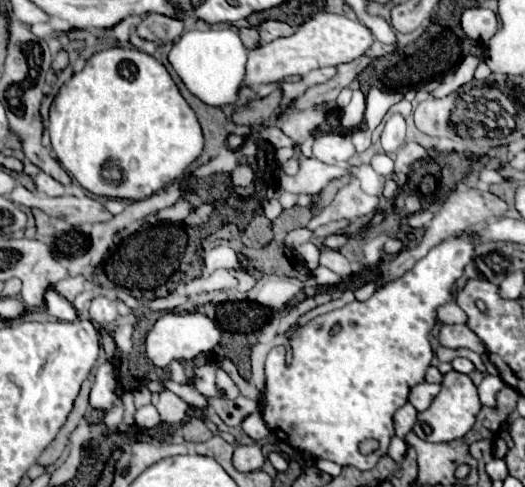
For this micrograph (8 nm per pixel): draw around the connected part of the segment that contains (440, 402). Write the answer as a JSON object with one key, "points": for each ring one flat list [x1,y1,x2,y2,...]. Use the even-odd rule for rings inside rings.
{"points":[[449,371,441,383,441,393,433,399,431,407,423,413,417,415,417,423,413,427,413,431,425,439,425,441,433,441,433,443,447,443,447,441,455,441,461,439,475,423,475,417,481,409,481,401,479,401,479,393,477,393,477,385,471,381,469,375,465,373,457,373,457,371]]}

